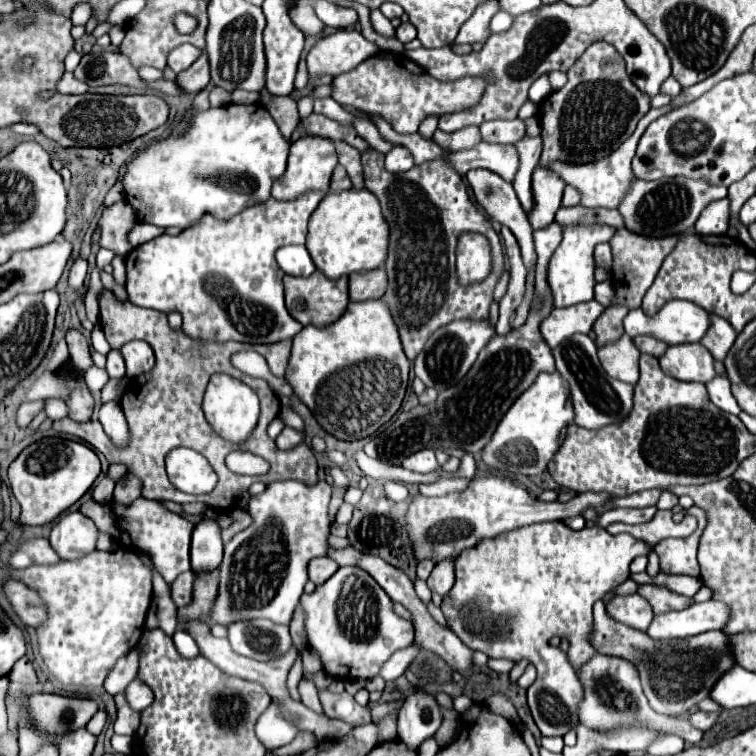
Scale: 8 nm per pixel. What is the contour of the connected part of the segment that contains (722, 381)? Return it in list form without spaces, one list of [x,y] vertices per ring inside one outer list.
[[[715,376],[711,382],[705,384],[707,386],[707,392],[709,392],[709,398],[711,402],[721,408],[723,412],[729,412],[729,414],[739,414],[741,408],[737,406],[737,400],[731,392],[731,384],[729,384],[729,378],[725,376]]]

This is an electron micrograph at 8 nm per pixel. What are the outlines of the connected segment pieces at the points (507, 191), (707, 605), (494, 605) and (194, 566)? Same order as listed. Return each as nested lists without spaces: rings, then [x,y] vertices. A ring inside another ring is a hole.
[[[469,170],[467,180],[469,180],[469,186],[473,188],[477,204],[483,206],[483,210],[489,214],[489,218],[499,222],[501,226],[507,226],[513,232],[513,236],[519,242],[525,268],[531,272],[535,268],[535,264],[537,264],[537,252],[535,252],[535,244],[533,244],[533,228],[529,224],[527,214],[523,212],[523,208],[519,204],[519,198],[515,196],[515,190],[513,190],[511,182],[503,180],[501,176],[497,176],[495,172],[489,172],[489,170]]]
[[[709,600],[703,604],[691,604],[679,612],[657,614],[647,630],[655,640],[689,638],[707,630],[721,630],[729,620],[729,608],[721,602]]]
[[[541,522],[541,524],[531,524],[531,526],[523,526],[523,528],[517,528],[517,530],[511,530],[511,532],[507,532],[507,534],[499,534],[499,536],[497,536],[497,538],[491,538],[491,540],[481,540],[481,542],[479,542],[479,544],[477,544],[477,546],[475,546],[475,548],[471,548],[471,550],[465,550],[465,552],[463,552],[463,554],[461,554],[461,556],[459,556],[459,562],[455,562],[455,578],[457,578],[457,580],[455,580],[455,586],[453,586],[453,588],[451,588],[451,592],[449,592],[449,594],[447,594],[447,598],[443,598],[443,604],[441,604],[441,610],[443,610],[443,614],[445,614],[445,618],[447,618],[447,624],[449,624],[449,628],[451,628],[451,630],[453,630],[453,632],[455,632],[455,634],[457,634],[457,636],[459,636],[459,640],[463,640],[463,644],[465,644],[465,646],[467,646],[467,648],[471,648],[471,650],[481,650],[481,652],[485,652],[485,654],[487,654],[487,656],[501,656],[501,658],[507,658],[507,660],[511,660],[511,661],[513,661],[513,662],[515,662],[515,663],[516,663],[516,662],[518,662],[518,661],[519,661],[519,660],[521,660],[521,658],[529,658],[529,660],[530,660],[530,661],[532,661],[532,662],[533,662],[533,661],[534,661],[534,665],[535,665],[535,667],[536,667],[536,669],[537,669],[537,679],[536,679],[536,680],[535,680],[535,682],[534,682],[534,683],[533,683],[533,684],[532,684],[532,685],[531,685],[531,686],[530,686],[530,687],[529,687],[529,688],[528,688],[528,689],[527,689],[527,703],[528,703],[528,706],[529,706],[529,708],[531,708],[531,714],[533,714],[533,720],[535,720],[535,724],[537,724],[537,728],[539,728],[539,730],[541,730],[541,734],[543,734],[543,736],[563,736],[563,734],[565,734],[565,732],[567,732],[567,730],[571,730],[571,728],[575,728],[575,726],[577,726],[577,724],[579,724],[579,722],[577,722],[577,704],[579,704],[579,700],[581,700],[581,698],[583,698],[583,688],[581,688],[581,684],[579,684],[579,680],[577,680],[577,672],[575,672],[575,668],[579,668],[579,666],[581,666],[581,664],[585,664],[585,662],[587,662],[587,658],[591,658],[591,656],[593,656],[593,654],[595,654],[595,650],[593,650],[593,648],[591,648],[591,646],[589,646],[589,644],[587,644],[587,636],[589,636],[589,632],[591,632],[591,628],[593,628],[593,618],[591,618],[591,616],[589,616],[589,614],[591,614],[591,610],[593,610],[593,604],[595,604],[595,602],[597,602],[597,600],[599,600],[599,598],[603,598],[603,596],[605,596],[605,594],[607,594],[607,592],[609,592],[609,590],[613,590],[613,588],[615,588],[615,586],[619,586],[619,584],[621,584],[621,582],[625,582],[625,580],[627,580],[627,578],[629,578],[629,564],[631,564],[631,562],[633,562],[633,558],[637,558],[637,556],[645,556],[645,554],[649,554],[649,552],[651,552],[651,548],[649,548],[649,546],[647,546],[647,544],[643,544],[643,542],[639,542],[639,540],[635,540],[635,538],[633,538],[633,536],[629,536],[629,534],[617,534],[617,536],[613,536],[613,534],[609,534],[609,532],[607,532],[607,530],[603,530],[603,528],[597,528],[597,526],[591,526],[591,528],[583,528],[583,530],[571,530],[571,528],[569,528],[569,526],[565,526],[565,524],[563,524],[563,522]],[[554,636],[559,636],[559,638],[563,638],[563,636],[565,636],[565,638],[569,638],[569,652],[567,652],[567,654],[569,654],[569,660],[571,660],[571,662],[573,662],[573,666],[575,666],[575,668],[573,668],[573,666],[571,666],[571,664],[569,664],[569,660],[567,660],[567,662],[563,662],[563,658],[567,658],[567,654],[565,654],[565,652],[563,652],[563,650],[560,650],[560,648],[559,648],[559,647],[551,647],[551,646],[550,646],[550,643],[549,643],[549,642],[550,642],[550,639],[551,639],[551,638],[552,638],[552,637],[554,637]]]
[[[201,520],[191,536],[191,570],[207,574],[219,568],[223,558],[221,528],[215,520]]]

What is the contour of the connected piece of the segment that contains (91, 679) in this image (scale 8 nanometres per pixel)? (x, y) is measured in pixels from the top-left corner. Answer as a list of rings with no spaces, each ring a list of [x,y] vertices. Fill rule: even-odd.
[[[93,550],[79,560],[59,560],[57,564],[33,564],[23,570],[11,570],[11,578],[23,582],[39,594],[47,608],[47,620],[37,628],[39,654],[47,670],[63,684],[75,688],[103,688],[107,674],[115,668],[117,660],[129,654],[143,636],[145,616],[151,604],[151,572],[141,564],[139,556],[131,550],[99,552]]]

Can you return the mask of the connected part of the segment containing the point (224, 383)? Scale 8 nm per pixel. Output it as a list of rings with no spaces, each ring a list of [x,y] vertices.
[[[215,374],[207,386],[205,398],[203,398],[203,412],[207,422],[213,426],[213,430],[227,442],[231,444],[243,444],[247,440],[247,432],[251,434],[253,428],[257,426],[259,420],[259,398],[253,388],[249,388],[245,382],[225,376],[225,374]]]

